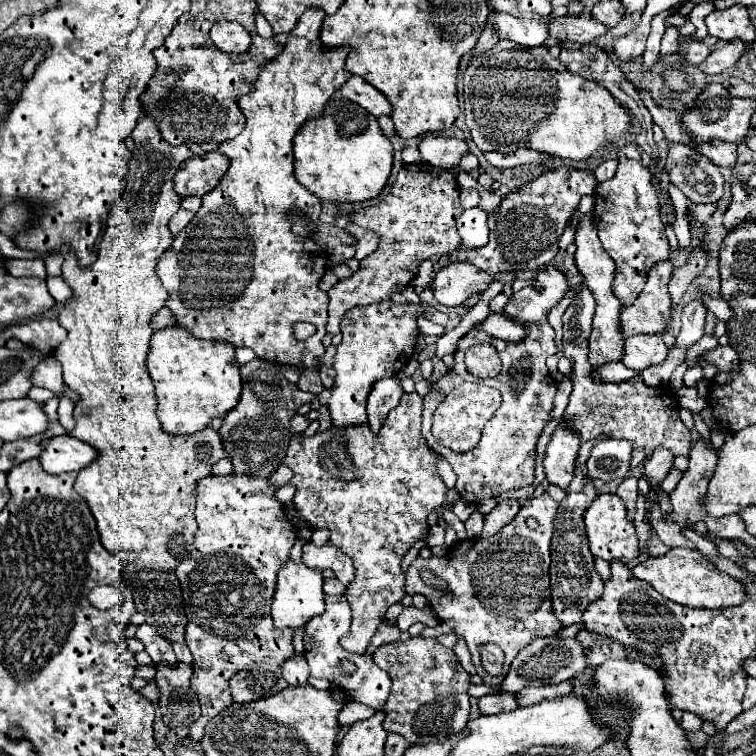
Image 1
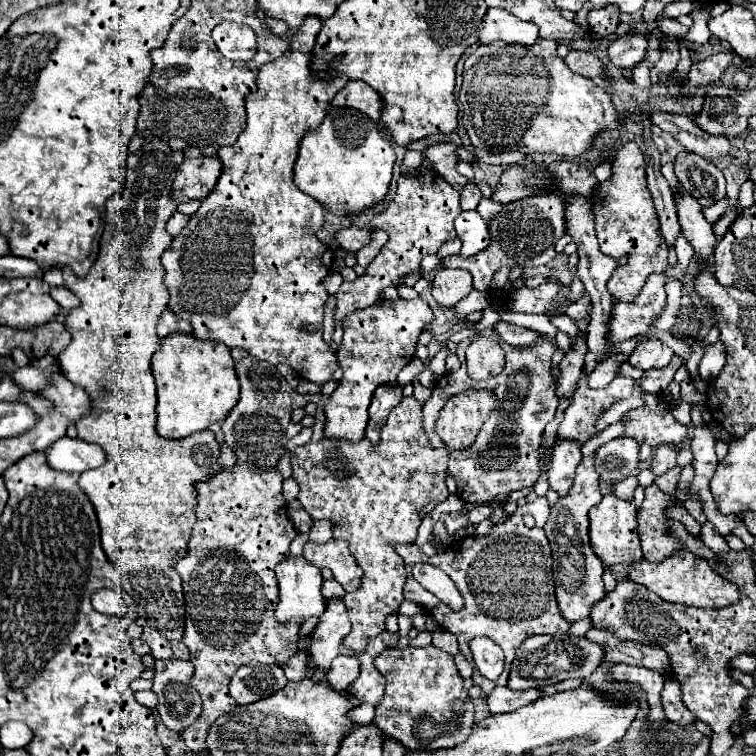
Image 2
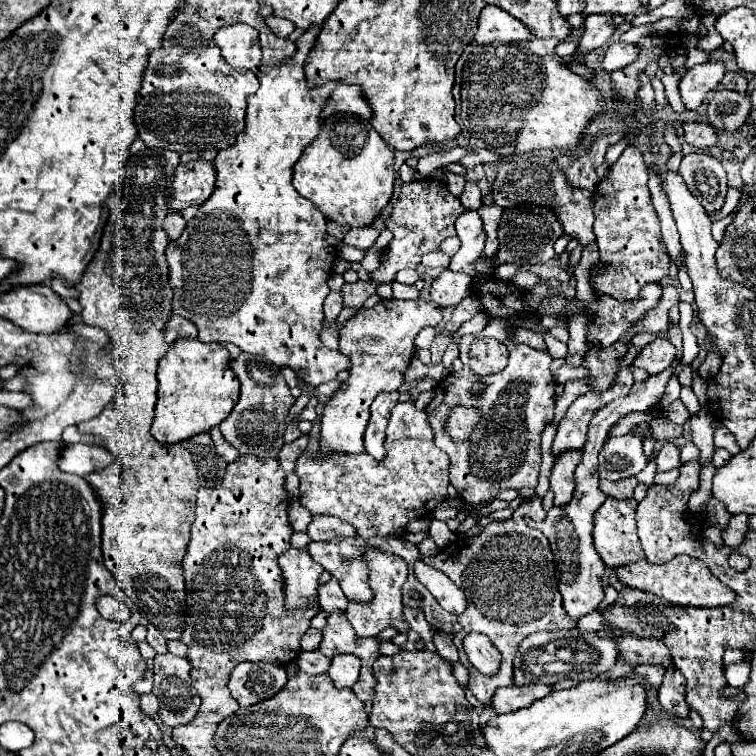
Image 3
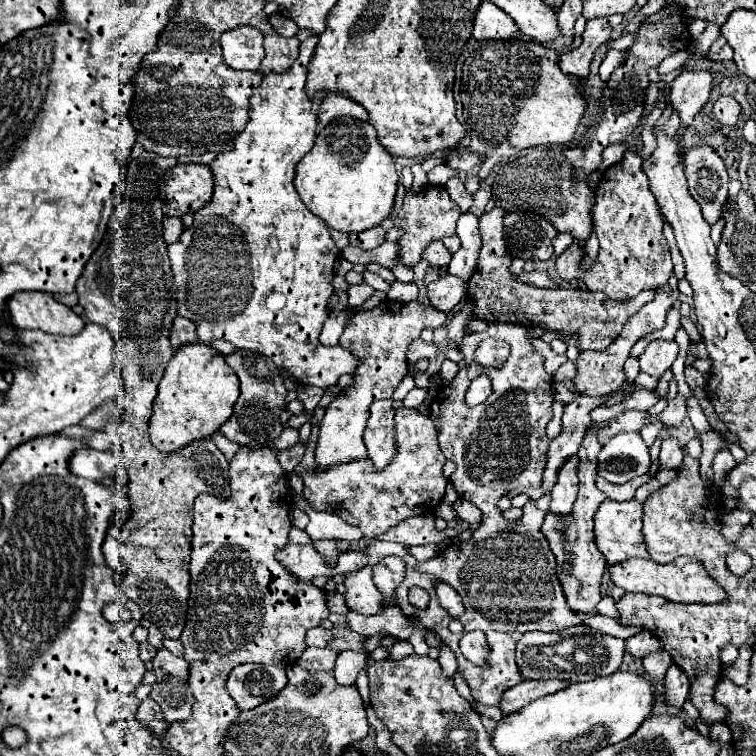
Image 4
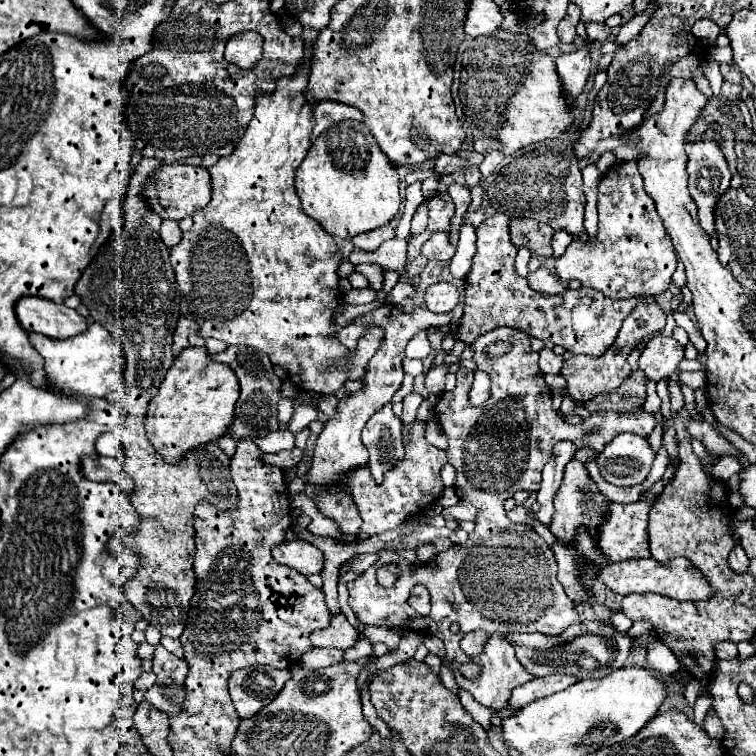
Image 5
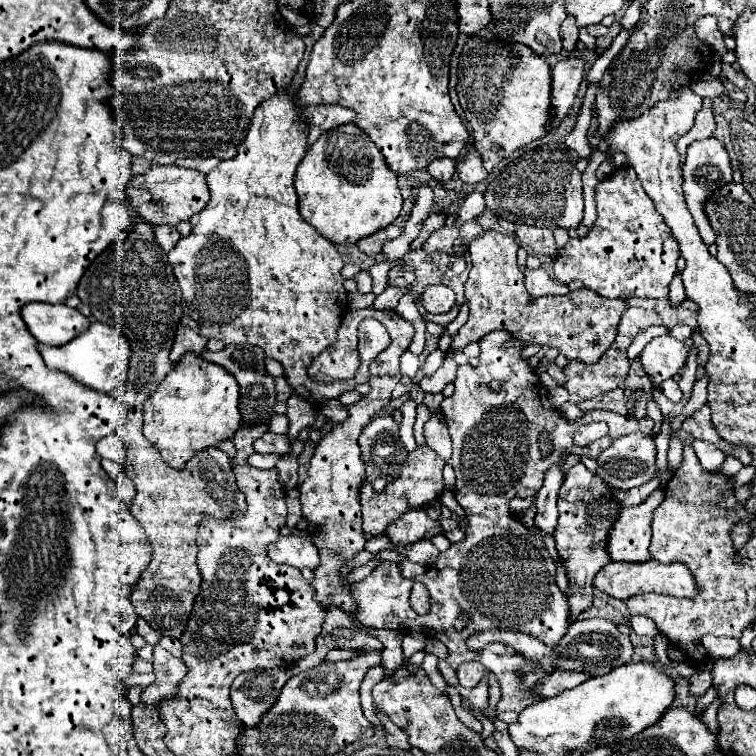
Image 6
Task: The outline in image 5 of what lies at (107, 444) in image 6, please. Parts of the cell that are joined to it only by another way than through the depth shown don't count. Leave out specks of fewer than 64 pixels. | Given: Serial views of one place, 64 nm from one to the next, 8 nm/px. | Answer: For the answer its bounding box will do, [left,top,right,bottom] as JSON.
[96,432,124,460]

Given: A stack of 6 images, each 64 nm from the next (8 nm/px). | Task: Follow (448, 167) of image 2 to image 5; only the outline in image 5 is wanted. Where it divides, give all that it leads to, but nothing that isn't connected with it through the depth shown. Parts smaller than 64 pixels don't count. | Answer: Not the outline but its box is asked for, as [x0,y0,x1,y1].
[448,184,470,247]

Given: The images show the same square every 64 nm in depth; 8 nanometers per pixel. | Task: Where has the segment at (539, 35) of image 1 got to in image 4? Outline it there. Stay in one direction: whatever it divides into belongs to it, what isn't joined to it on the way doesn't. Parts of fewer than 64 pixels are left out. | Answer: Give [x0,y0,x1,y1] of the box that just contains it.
[472,2,518,38]

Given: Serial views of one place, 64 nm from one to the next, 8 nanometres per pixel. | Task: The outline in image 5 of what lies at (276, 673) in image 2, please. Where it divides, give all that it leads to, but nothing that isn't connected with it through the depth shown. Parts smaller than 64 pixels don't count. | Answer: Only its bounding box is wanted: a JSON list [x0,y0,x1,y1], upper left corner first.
[230,666,290,718]

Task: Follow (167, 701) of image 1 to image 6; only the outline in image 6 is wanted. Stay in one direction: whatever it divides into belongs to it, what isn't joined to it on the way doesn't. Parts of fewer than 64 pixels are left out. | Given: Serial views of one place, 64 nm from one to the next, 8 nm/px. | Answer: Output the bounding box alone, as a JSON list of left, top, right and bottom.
[142,644,186,706]

